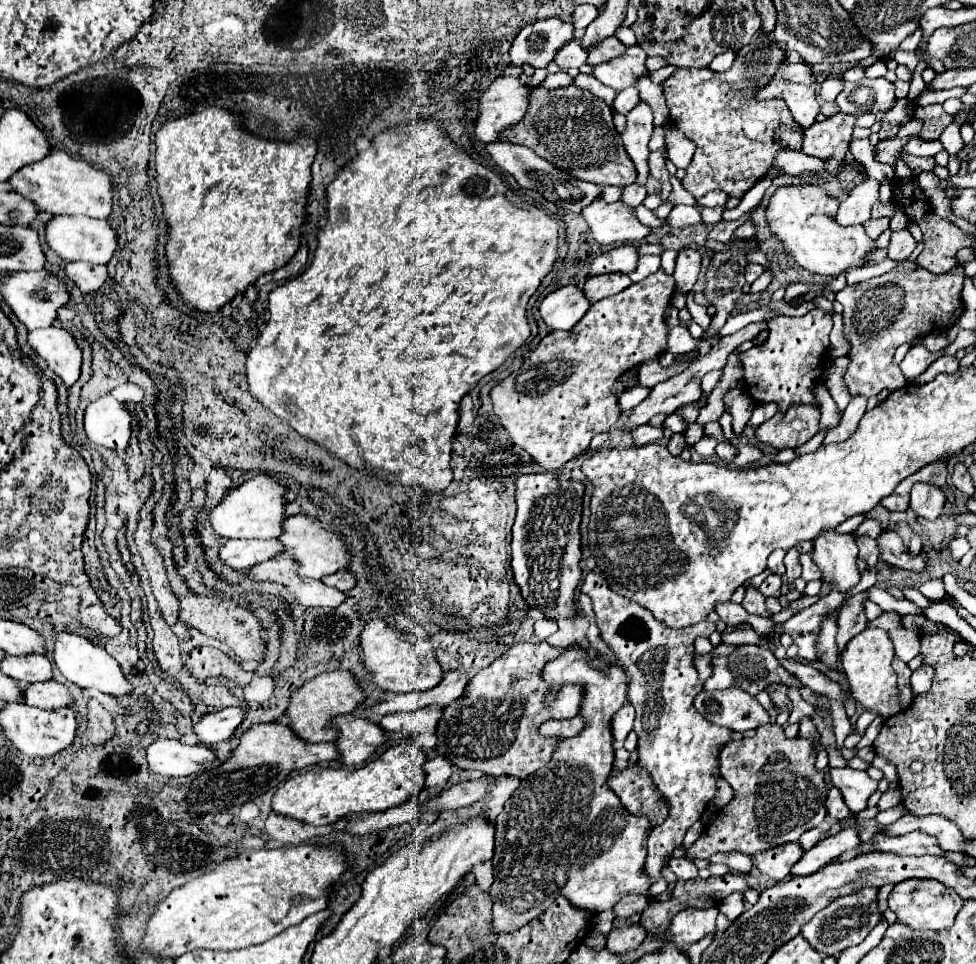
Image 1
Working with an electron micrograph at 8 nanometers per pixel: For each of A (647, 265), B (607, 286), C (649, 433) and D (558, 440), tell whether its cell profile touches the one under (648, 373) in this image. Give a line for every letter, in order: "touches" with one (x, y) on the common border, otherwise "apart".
A: apart
B: apart
C: apart
D: touches (649, 359)

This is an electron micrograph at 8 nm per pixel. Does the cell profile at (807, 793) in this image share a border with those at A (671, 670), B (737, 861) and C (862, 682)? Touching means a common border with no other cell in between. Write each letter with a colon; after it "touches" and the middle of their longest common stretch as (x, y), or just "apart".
A: touches (719, 759)
B: touches (729, 852)
C: apart

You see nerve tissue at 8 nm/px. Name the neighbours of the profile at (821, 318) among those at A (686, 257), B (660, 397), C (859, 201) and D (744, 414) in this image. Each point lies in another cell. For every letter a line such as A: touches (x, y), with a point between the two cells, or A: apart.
A: apart
B: touches (771, 320)
C: apart
D: touches (750, 395)

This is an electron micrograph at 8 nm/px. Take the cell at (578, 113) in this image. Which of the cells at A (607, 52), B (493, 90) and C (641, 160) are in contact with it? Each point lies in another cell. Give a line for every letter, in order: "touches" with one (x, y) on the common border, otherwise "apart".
A: apart
B: touches (521, 118)
C: touches (629, 157)

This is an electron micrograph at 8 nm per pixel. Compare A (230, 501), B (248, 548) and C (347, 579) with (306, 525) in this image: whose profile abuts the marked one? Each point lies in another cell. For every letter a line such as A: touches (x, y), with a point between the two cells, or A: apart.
A: touches (281, 527)
B: touches (281, 546)
C: touches (332, 573)

